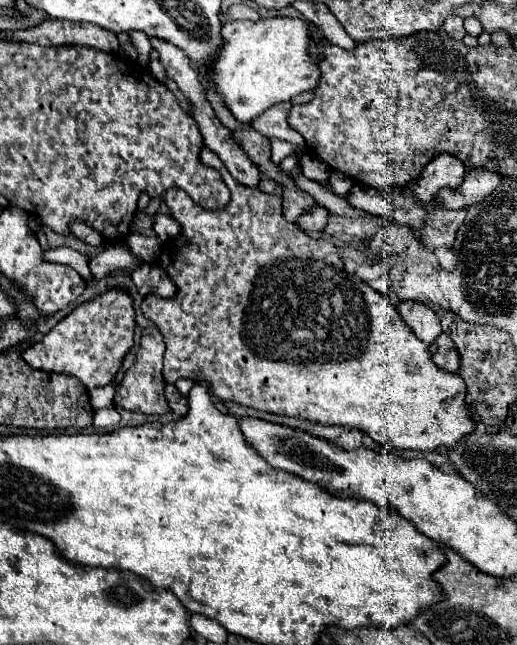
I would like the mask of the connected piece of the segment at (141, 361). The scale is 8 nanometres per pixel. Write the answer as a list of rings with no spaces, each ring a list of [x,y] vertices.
[[[156,327],[142,329],[140,349],[134,365],[126,371],[122,383],[116,387],[114,401],[124,409],[146,413],[146,415],[164,415],[170,413],[170,407],[164,399],[164,377],[162,377],[162,357],[164,357],[164,339]]]

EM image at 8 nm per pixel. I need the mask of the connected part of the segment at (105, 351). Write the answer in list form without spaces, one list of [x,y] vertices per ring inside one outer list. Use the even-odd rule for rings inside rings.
[[[108,289],[102,295],[78,305],[66,315],[42,341],[38,339],[32,347],[22,353],[22,359],[44,371],[74,375],[86,389],[106,387],[114,381],[116,371],[122,365],[124,355],[134,343],[134,299],[128,289]]]

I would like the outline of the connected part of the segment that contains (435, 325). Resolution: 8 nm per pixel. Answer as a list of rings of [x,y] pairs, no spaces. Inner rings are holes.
[[[402,301],[398,303],[398,313],[402,315],[404,323],[414,331],[414,335],[424,343],[434,343],[436,337],[442,333],[442,325],[438,315],[420,301]]]

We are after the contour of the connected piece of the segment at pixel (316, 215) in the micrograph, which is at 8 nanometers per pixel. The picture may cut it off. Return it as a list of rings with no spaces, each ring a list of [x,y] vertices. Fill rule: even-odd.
[[[314,205],[314,207],[308,209],[306,213],[302,213],[296,223],[298,223],[302,229],[306,229],[306,231],[322,231],[322,229],[326,227],[328,215],[330,215],[330,213],[328,213],[324,207]]]

